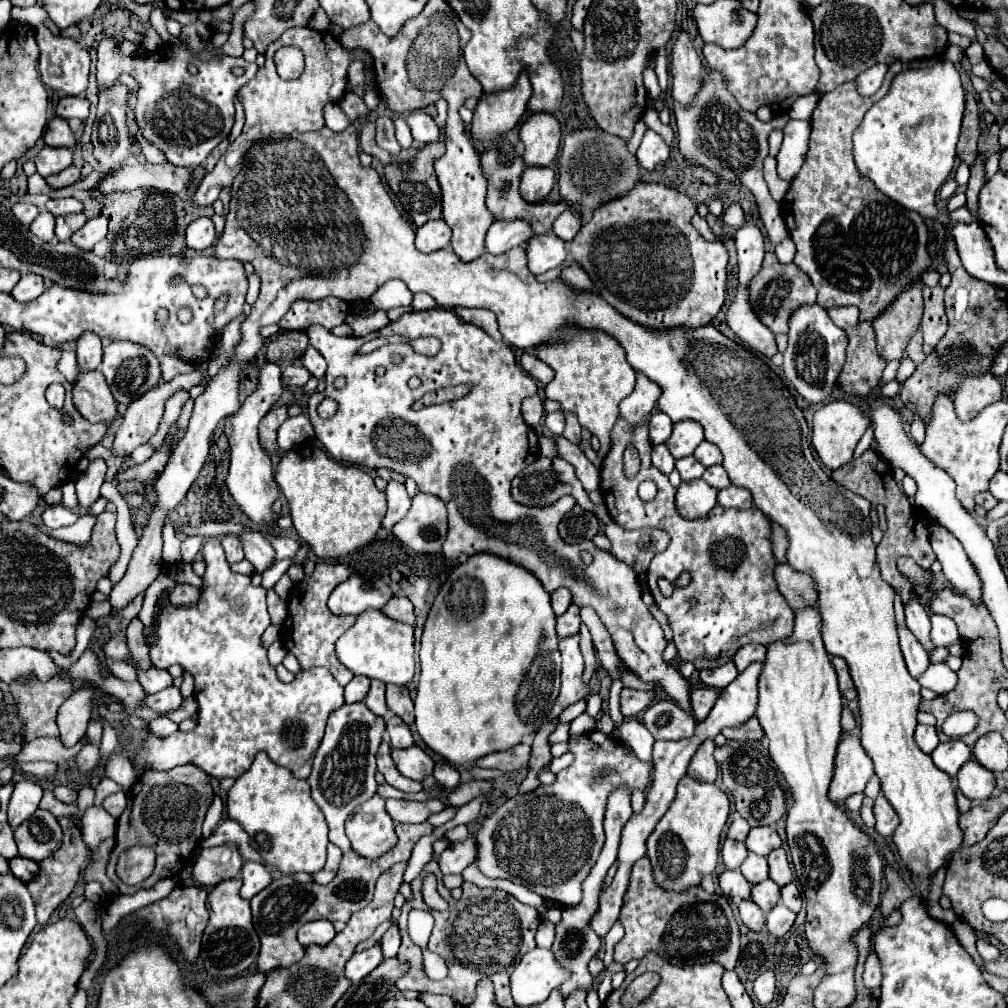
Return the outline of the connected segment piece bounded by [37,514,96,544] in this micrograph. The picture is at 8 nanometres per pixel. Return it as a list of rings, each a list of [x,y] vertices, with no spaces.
[[[86,514],[81,516],[76,523],[67,527],[51,529],[47,528],[45,524],[37,524],[37,528],[39,528],[41,532],[45,532],[47,536],[51,536],[65,542],[85,544],[89,542],[91,538],[91,532],[95,521],[96,516]]]

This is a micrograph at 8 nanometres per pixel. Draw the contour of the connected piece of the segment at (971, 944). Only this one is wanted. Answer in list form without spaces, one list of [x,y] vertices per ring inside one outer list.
[[[961,918],[955,920],[955,924],[953,924],[951,928],[953,928],[957,940],[961,942],[961,946],[973,956],[973,960],[975,960],[977,964],[983,964],[983,960],[981,960],[981,956],[979,956],[979,952],[977,952],[977,948],[975,948],[975,940],[977,940],[975,930],[973,930],[965,920],[961,920]]]

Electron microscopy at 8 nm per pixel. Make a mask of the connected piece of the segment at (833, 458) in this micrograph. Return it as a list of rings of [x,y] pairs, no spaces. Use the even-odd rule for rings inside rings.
[[[835,400],[835,402],[821,406],[813,414],[813,446],[819,454],[819,458],[823,460],[823,464],[829,470],[837,470],[837,468],[849,464],[853,458],[853,450],[855,450],[859,438],[863,436],[863,432],[867,430],[867,426],[869,426],[869,420],[851,402]]]

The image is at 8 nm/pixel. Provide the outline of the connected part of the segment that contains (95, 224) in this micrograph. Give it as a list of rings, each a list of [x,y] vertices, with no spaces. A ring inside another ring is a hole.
[[[97,216],[97,218],[87,220],[87,224],[71,236],[71,242],[79,246],[81,250],[91,250],[97,242],[105,238],[105,234],[107,234],[107,218]]]

